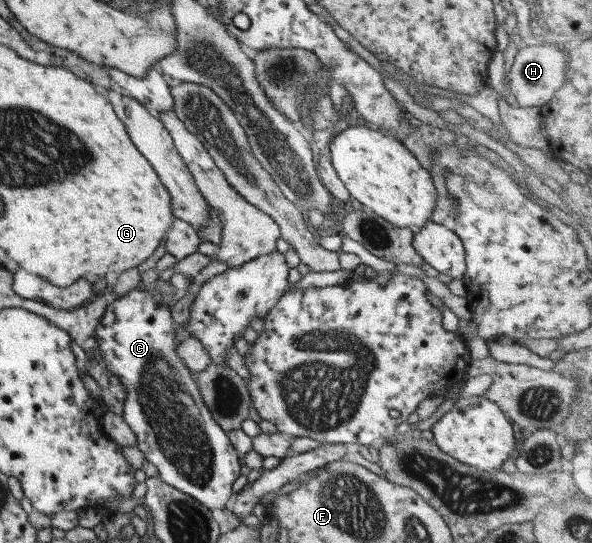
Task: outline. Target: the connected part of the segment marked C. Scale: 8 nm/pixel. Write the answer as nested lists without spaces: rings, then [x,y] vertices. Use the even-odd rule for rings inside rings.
[[[134,289],[130,290],[128,294],[124,294],[124,296],[112,298],[112,302],[105,307],[102,317],[96,324],[95,340],[100,357],[94,359],[102,362],[102,364],[109,369],[109,373],[111,375],[118,376],[121,382],[120,387],[126,388],[126,398],[122,402],[124,404],[121,415],[122,419],[124,419],[124,421],[128,424],[128,427],[132,430],[132,433],[136,436],[135,446],[144,454],[148,463],[152,463],[152,465],[156,467],[158,478],[164,483],[167,483],[170,487],[185,493],[185,495],[190,496],[192,499],[195,499],[198,503],[201,503],[209,510],[222,510],[225,508],[225,504],[230,503],[230,500],[234,495],[232,493],[232,482],[241,475],[240,457],[237,451],[232,447],[232,445],[230,445],[227,432],[220,429],[220,426],[212,419],[208,408],[203,404],[202,398],[200,397],[199,391],[197,390],[197,386],[195,385],[189,369],[182,364],[182,360],[180,360],[180,357],[176,355],[175,349],[180,343],[178,340],[174,339],[174,329],[176,325],[170,318],[170,308],[163,306],[163,304],[164,301],[161,306],[156,307],[154,302],[152,302],[151,292],[146,292],[144,290]]]

